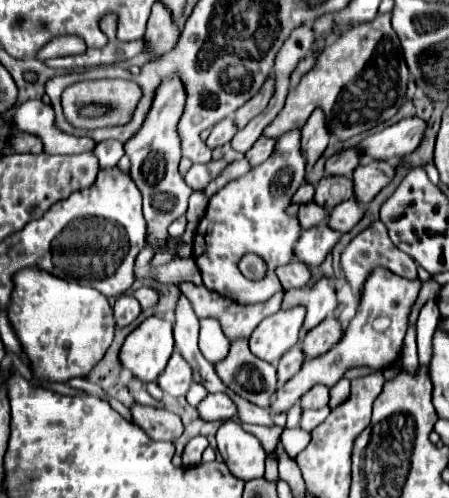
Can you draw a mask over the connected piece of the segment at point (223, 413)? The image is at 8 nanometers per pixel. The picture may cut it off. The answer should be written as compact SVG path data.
M226 392L208 394L206 400L198 406L198 412L200 412L202 420L206 420L206 422L228 420L228 418L232 418L232 416L238 414L236 404L232 402L232 398Z

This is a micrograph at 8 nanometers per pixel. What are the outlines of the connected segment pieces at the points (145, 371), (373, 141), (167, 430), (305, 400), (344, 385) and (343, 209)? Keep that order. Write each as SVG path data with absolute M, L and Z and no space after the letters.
M146 318L124 342L120 362L138 380L154 382L166 368L174 350L172 324L164 318Z
M404 118L394 126L388 126L378 134L368 136L360 144L360 150L366 156L396 162L420 146L420 142L424 140L424 132L426 122L422 118Z
M134 404L130 408L130 412L132 412L134 422L140 428L144 428L144 432L152 440L168 440L168 442L174 442L184 432L182 420L174 412L156 410L152 406L140 406L140 404Z
M318 384L316 388L312 388L312 392L308 392L300 398L300 406L304 410L308 410L308 408L318 410L318 408L324 408L326 404L328 404L328 388L322 384Z
M344 378L340 380L332 390L330 390L330 408L338 408L340 404L344 404L344 400L348 398L348 392L350 392L350 380Z
M346 200L344 204L338 204L332 212L330 212L330 218L328 218L328 224L334 228L334 230L340 230L340 232L350 232L362 218L364 218L364 206L358 202L358 200Z

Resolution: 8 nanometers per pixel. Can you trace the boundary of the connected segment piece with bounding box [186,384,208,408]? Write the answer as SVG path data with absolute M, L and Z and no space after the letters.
M192 384L192 388L190 388L188 394L186 394L186 400L190 402L190 406L196 408L196 404L200 404L200 400L204 400L206 394L208 394L208 392L206 392L204 388L200 388L200 384Z

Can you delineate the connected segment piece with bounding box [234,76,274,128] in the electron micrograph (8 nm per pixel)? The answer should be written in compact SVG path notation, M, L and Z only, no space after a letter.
M270 76L268 82L262 86L262 90L252 100L248 100L242 108L236 110L236 114L234 114L236 128L244 128L254 116L258 116L268 106L268 100L272 98L272 94L274 94L274 78Z

